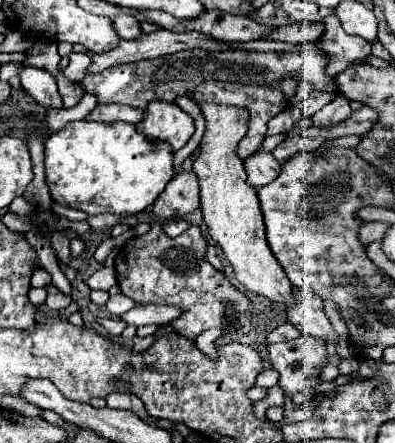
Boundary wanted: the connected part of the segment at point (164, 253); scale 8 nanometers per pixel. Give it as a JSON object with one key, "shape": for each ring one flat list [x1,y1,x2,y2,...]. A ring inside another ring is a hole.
{"shape":[[154,222,148,234,136,236,122,246,116,256,116,278,122,294,136,304,166,304,182,308,182,314,172,320,170,326,192,342,210,328,220,328,222,332,236,330,240,316,250,310,250,300,206,260,206,240,198,226,190,226,184,234,170,238,164,234,162,226],[226,304,234,308,234,316,226,314]]}

